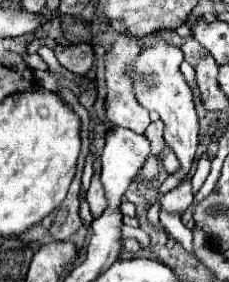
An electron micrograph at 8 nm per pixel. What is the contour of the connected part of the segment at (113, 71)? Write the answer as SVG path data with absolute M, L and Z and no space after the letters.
M121 33L117 43L105 51L105 81L107 81L107 95L105 95L105 115L103 121L111 127L125 127L135 133L143 133L149 125L149 111L141 107L133 93L133 79L127 73L127 67L135 63L135 57L139 55L141 47L137 45L137 39L129 37L127 33Z

